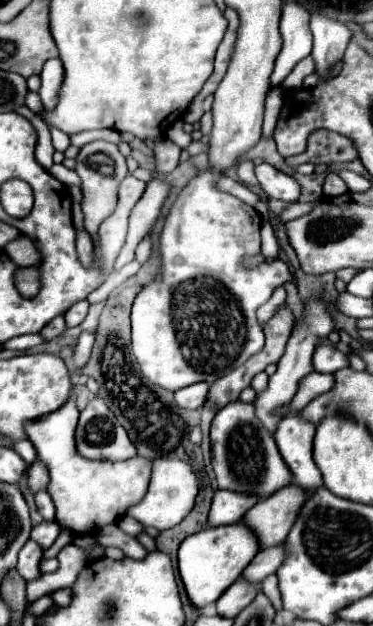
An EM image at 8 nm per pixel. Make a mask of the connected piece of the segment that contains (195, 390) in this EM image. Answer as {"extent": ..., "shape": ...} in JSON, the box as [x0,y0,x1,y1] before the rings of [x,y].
{"extent":[174,383,208,409],"shape":[[[196,383],[196,385],[188,385],[188,387],[178,389],[174,393],[174,399],[184,409],[200,409],[206,401],[206,393],[208,393],[208,385],[206,383]]]}

